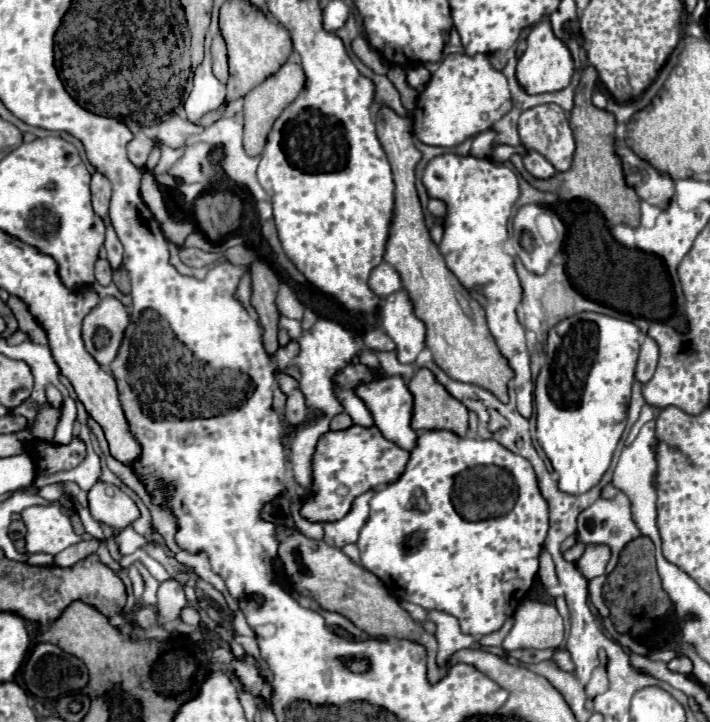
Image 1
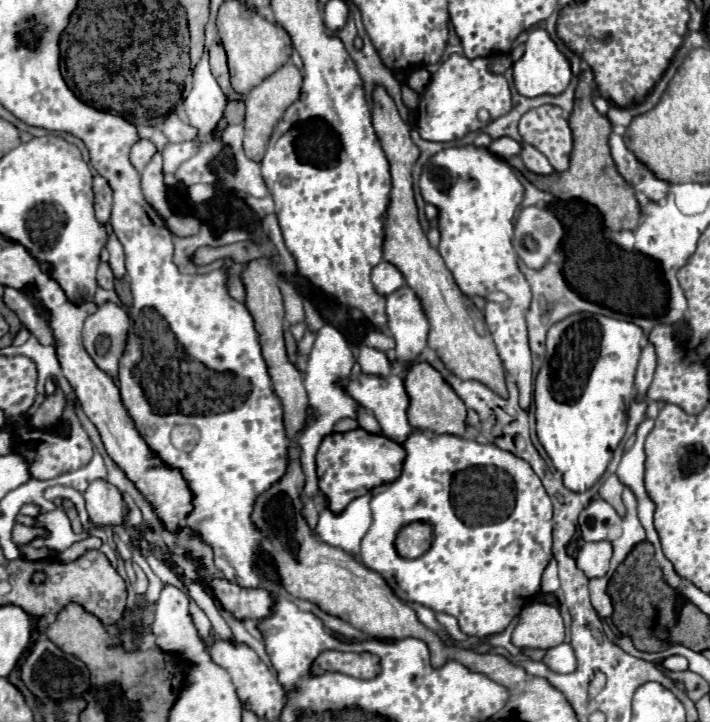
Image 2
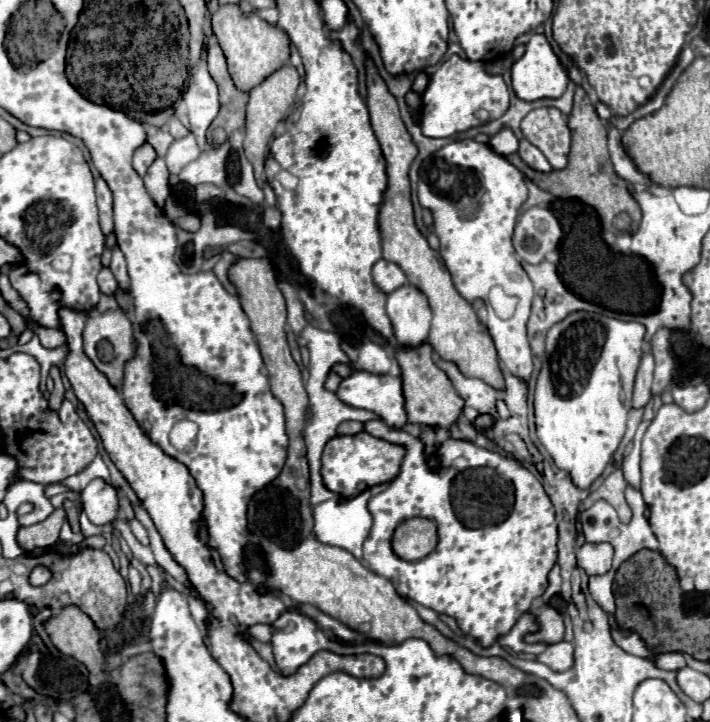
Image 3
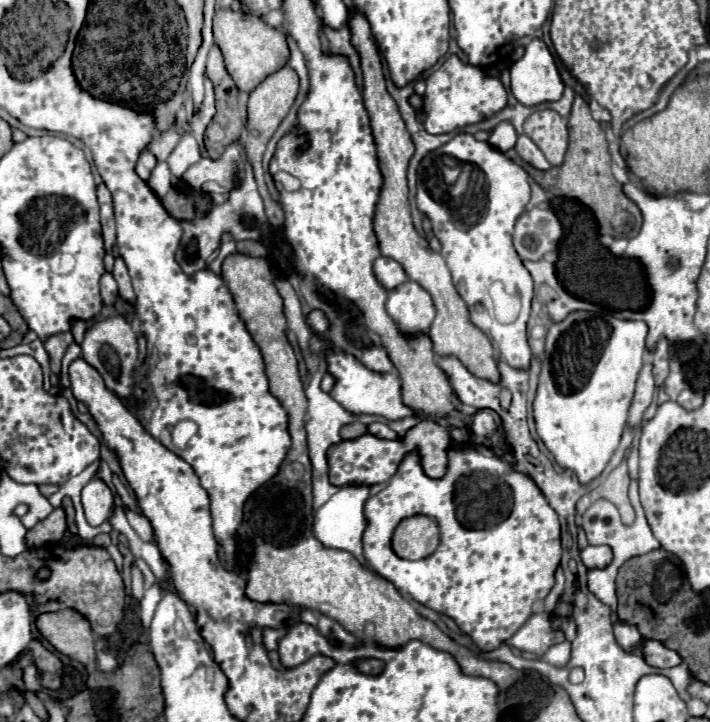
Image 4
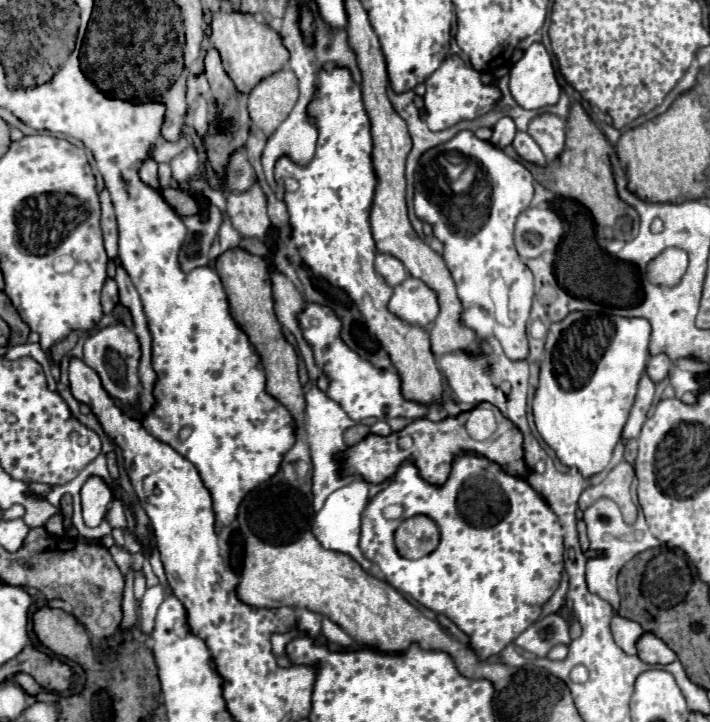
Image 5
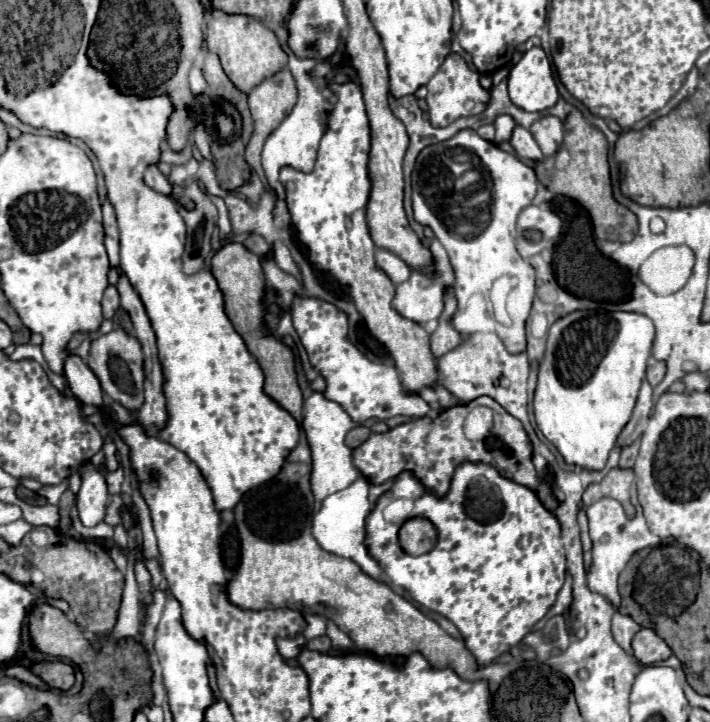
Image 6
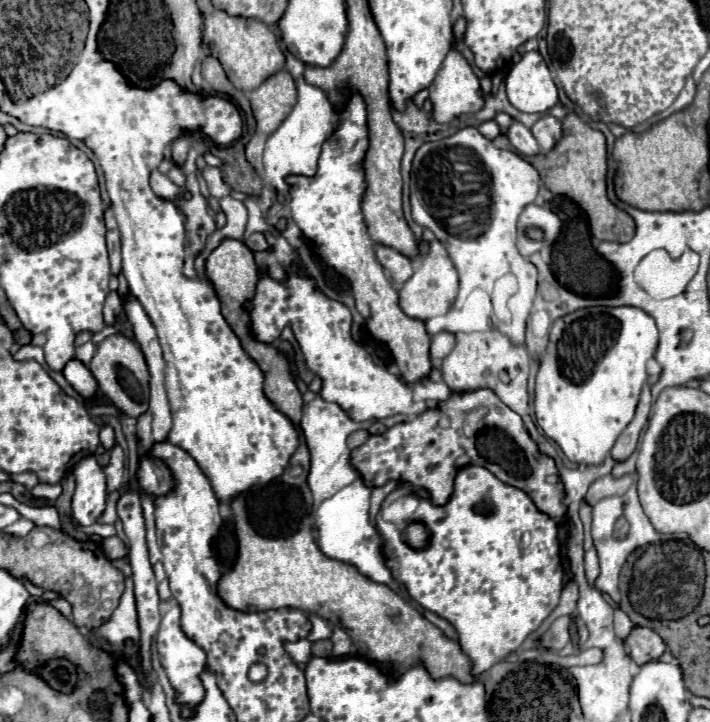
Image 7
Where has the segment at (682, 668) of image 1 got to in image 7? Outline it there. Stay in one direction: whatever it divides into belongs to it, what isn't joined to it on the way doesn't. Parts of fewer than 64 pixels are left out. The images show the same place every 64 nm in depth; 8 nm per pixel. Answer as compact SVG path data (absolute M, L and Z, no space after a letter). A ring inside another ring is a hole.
M634 628L626 640L626 648L628 654L632 656L632 660L636 660L636 664L646 664L652 660L658 660L664 652L666 652L666 644L662 642L662 638L650 630L650 628Z

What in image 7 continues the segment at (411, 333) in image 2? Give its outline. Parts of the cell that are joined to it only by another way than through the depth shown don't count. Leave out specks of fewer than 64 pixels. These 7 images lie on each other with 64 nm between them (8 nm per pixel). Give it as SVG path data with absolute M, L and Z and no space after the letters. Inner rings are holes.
M432 240L428 254L422 258L422 264L416 268L412 278L406 280L404 286L400 288L398 304L406 316L416 318L416 320L428 320L428 318L446 314L456 300L456 292L458 292L456 268L454 268L446 248L438 240Z

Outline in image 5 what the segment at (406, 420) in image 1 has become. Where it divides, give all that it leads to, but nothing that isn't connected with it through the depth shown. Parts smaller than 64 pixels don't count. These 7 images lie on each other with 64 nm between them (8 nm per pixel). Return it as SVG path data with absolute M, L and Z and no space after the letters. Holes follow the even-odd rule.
M308 304L300 312L298 320L304 330L304 338L314 348L316 364L330 378L330 388L326 394L332 396L332 400L336 400L354 422L360 422L362 418L368 418L368 416L374 416L380 420L390 420L390 418L398 418L398 416L406 416L406 418L424 418L426 416L426 406L404 400L404 396L400 392L400 378L396 372L378 370L368 360L364 360L356 352L352 352L340 340L342 324L330 308L318 306L318 304Z

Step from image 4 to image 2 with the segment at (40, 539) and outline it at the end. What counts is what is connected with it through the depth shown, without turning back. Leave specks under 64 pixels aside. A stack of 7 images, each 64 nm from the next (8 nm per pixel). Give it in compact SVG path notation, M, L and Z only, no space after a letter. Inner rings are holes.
M14 524L14 530L12 530L12 542L14 542L16 546L28 544L28 542L32 540L32 536L36 536L36 528L24 526L24 524Z

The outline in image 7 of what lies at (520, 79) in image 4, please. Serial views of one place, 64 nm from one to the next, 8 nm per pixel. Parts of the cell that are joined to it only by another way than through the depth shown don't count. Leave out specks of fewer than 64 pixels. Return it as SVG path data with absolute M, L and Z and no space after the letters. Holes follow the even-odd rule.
M526 52L506 76L508 100L520 112L546 114L558 102L558 88L540 52Z

